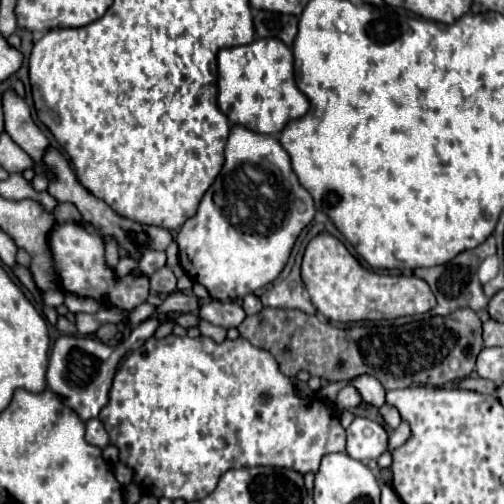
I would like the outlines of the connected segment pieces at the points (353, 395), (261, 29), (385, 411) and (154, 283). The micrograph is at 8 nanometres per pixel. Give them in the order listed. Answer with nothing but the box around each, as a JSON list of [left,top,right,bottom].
[[336,387,362,411],[252,11,298,45],[380,405,400,429],[150,267,176,295]]

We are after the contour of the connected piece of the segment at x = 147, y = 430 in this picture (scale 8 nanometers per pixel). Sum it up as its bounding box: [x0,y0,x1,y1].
[100,335,346,501]

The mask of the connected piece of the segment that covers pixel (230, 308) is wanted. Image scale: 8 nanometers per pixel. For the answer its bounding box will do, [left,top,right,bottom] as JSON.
[198,301,246,329]

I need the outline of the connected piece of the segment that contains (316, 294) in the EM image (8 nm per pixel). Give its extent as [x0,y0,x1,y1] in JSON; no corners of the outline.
[302,233,436,323]

